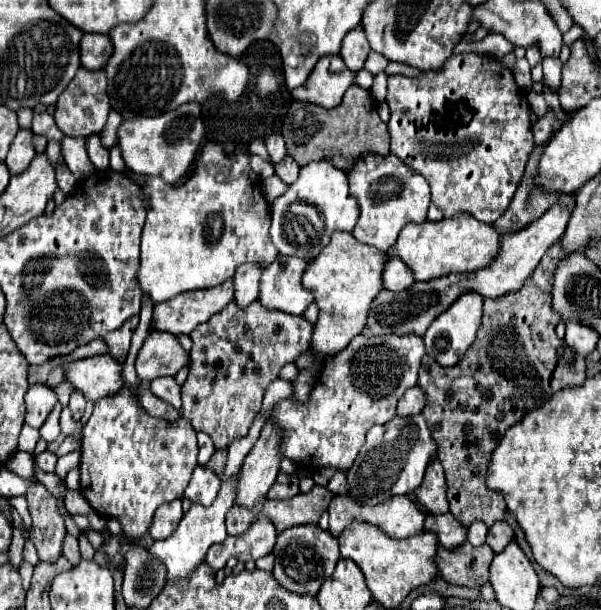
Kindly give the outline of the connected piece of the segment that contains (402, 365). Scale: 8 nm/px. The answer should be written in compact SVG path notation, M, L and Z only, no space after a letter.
M359 335L357 339L353 339L353 343L349 343L349 347L345 347L337 355L329 355L325 359L325 365L319 373L319 381L313 387L313 391L309 393L309 401L301 403L301 401L293 401L293 399L283 399L269 411L269 415L263 415L261 411L255 415L255 419L249 427L249 433L229 445L225 475L233 475L233 471L237 471L237 467L241 465L241 459L245 459L245 455L251 451L251 447L255 445L255 441L261 435L261 429L267 423L275 423L281 427L283 433L281 433L279 451L283 457L291 459L295 465L309 467L309 469L321 469L321 467L343 469L343 471L349 469L353 465L353 459L357 457L361 445L365 443L365 433L369 431L369 427L373 427L375 423L387 423L389 419L393 419L395 411L397 411L397 401L401 399L401 395L409 387L417 385L417 373L421 369L423 355L425 355L425 347L423 347L423 339L419 335L403 335L403 337Z

